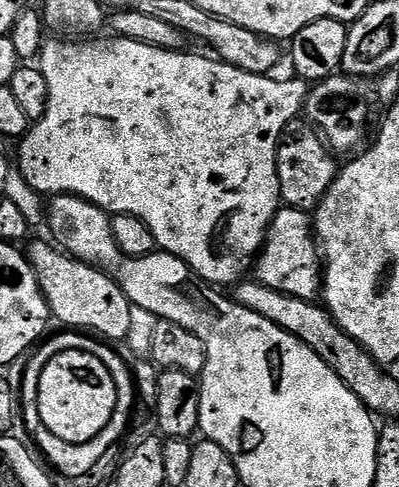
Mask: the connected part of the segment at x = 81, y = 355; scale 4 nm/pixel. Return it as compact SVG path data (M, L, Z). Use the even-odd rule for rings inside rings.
M68 350L56 355L40 375L36 402L40 425L67 443L84 444L106 427L116 410L117 389L108 367L84 350Z

